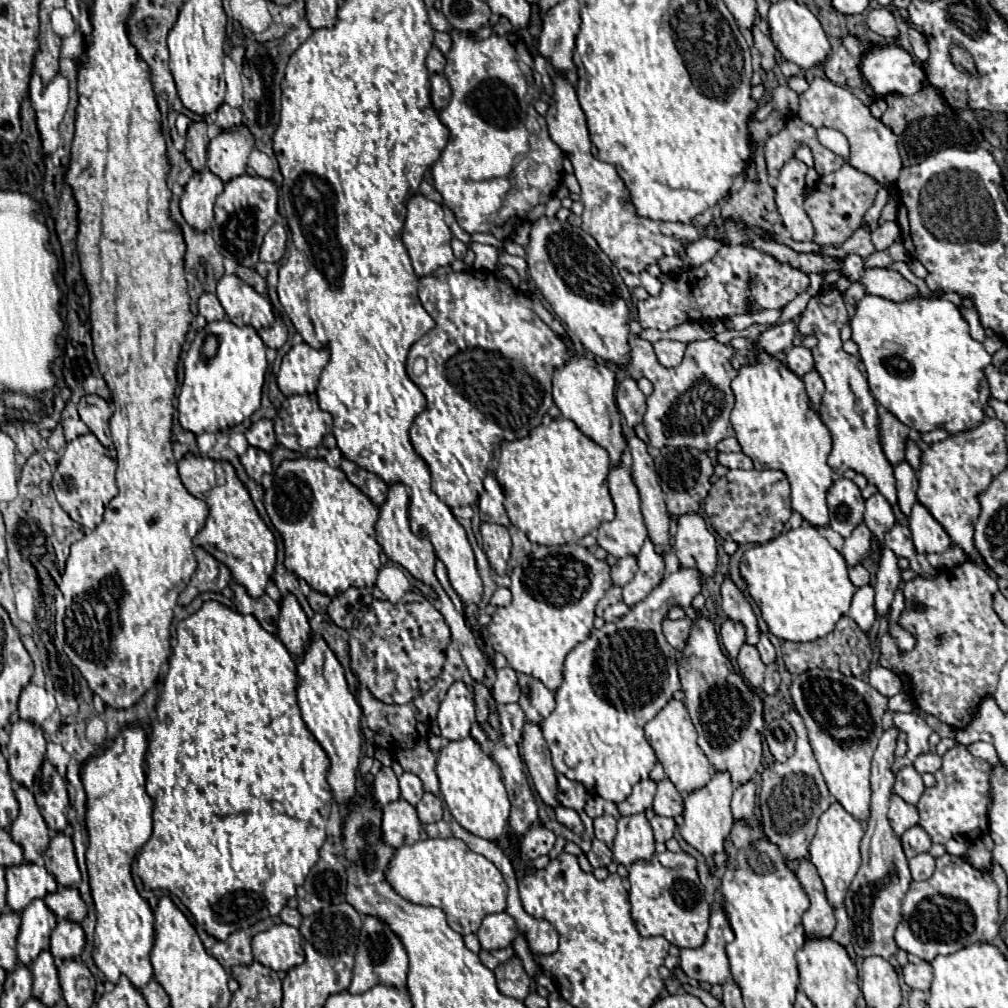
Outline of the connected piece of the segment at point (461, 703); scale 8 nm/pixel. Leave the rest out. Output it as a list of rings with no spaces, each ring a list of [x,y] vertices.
[[[455,681],[449,687],[445,699],[441,701],[441,707],[437,713],[441,735],[449,741],[465,739],[465,737],[469,737],[473,719],[475,719],[473,691],[463,681]]]

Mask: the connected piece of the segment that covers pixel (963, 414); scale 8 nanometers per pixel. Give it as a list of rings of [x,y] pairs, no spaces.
[[[865,295],[851,317],[851,329],[851,339],[859,345],[859,353],[867,369],[871,393],[903,425],[919,433],[945,429],[955,435],[983,423],[985,407],[991,397],[985,377],[985,367],[991,363],[991,355],[985,351],[983,343],[969,335],[969,325],[961,317],[957,305],[945,299],[911,299],[905,303],[891,303],[881,297]]]

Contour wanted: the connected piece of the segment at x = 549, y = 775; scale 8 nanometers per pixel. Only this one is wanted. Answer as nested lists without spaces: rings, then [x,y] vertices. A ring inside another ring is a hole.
[[[525,721],[521,745],[523,745],[523,759],[527,763],[537,793],[547,805],[557,807],[559,803],[555,803],[555,769],[551,765],[551,753],[537,723]]]

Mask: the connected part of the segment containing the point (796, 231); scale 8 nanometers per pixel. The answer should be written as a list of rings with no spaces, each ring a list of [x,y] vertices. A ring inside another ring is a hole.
[[[791,159],[783,165],[775,185],[775,203],[793,241],[813,241],[813,225],[803,211],[805,173],[807,165],[799,159]]]

